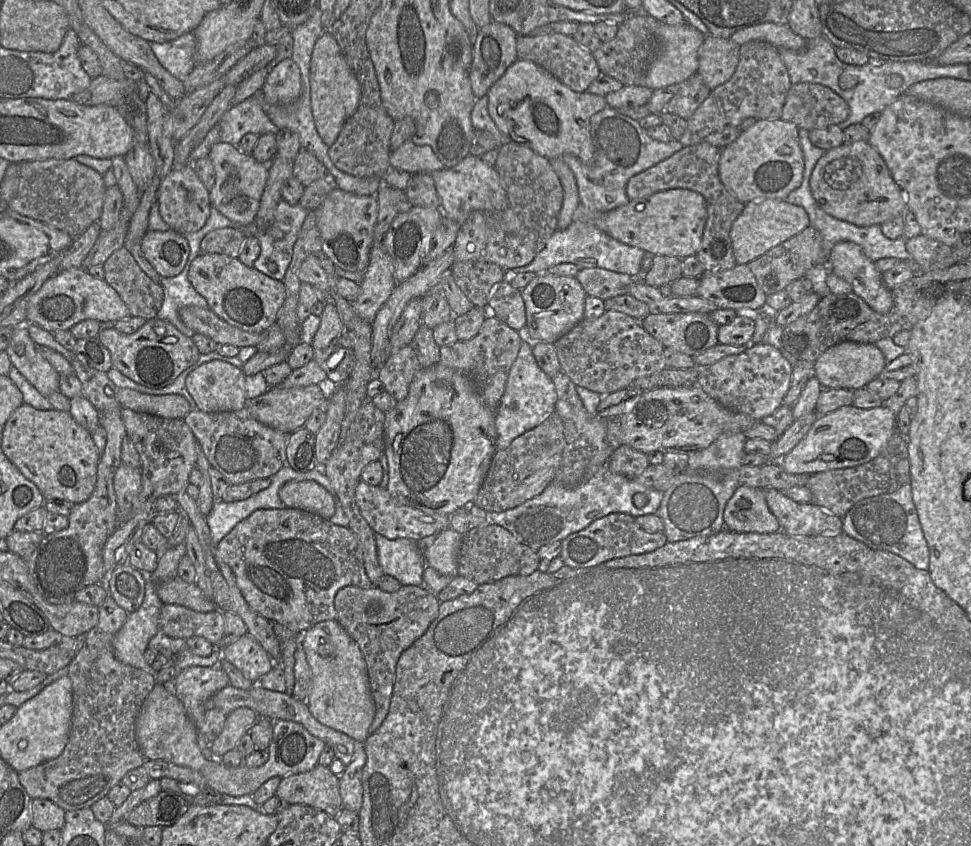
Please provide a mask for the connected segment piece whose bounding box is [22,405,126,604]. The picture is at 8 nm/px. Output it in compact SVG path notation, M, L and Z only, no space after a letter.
M118 405L101 413L101 425L107 433L107 441L105 449L100 455L96 485L90 497L84 502L73 505L68 515L69 523L66 528L50 534L43 533L43 538L35 550L28 557L22 557L28 566L29 573L39 593L50 603L64 604L72 602L75 600L78 591L88 585L100 582L107 573L103 563L102 552L107 539L118 527L117 503L113 482L116 470L122 463L122 441L126 436L125 425L121 418L122 408Z

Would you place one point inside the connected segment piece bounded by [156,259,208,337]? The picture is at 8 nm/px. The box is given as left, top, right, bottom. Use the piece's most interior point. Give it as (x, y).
(178, 291)

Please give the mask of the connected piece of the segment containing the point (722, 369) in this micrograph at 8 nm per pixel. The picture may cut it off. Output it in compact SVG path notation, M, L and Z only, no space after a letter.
M749 344L740 354L726 356L710 366L699 368L697 385L724 407L759 421L783 405L792 368L793 365L774 346Z

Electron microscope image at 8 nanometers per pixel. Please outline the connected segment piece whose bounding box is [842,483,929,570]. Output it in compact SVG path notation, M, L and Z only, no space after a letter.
M910 483L897 491L861 500L842 519L842 531L872 549L899 555L917 569L929 569L929 547L915 508Z

